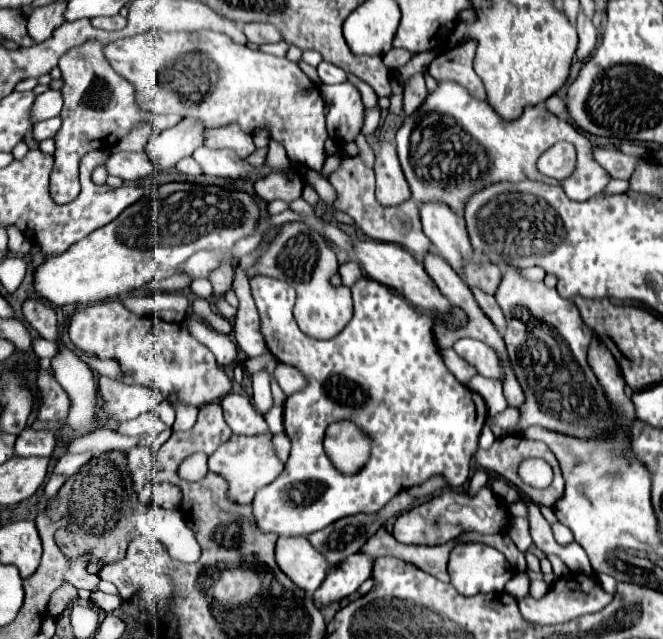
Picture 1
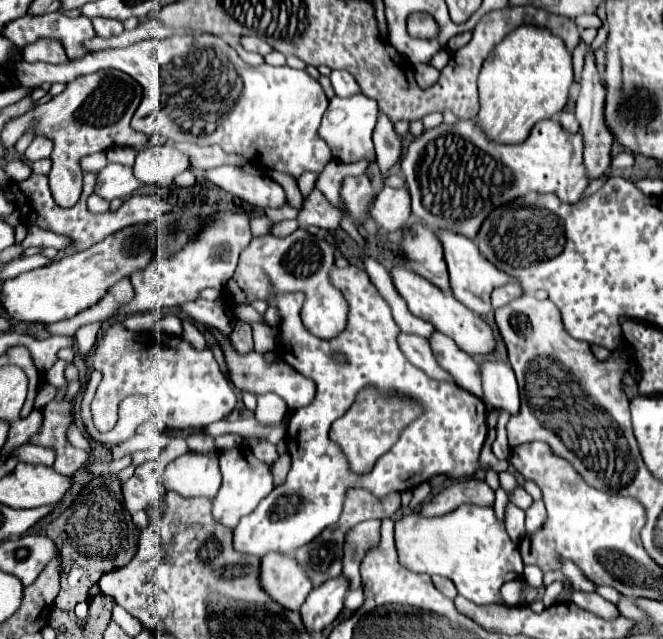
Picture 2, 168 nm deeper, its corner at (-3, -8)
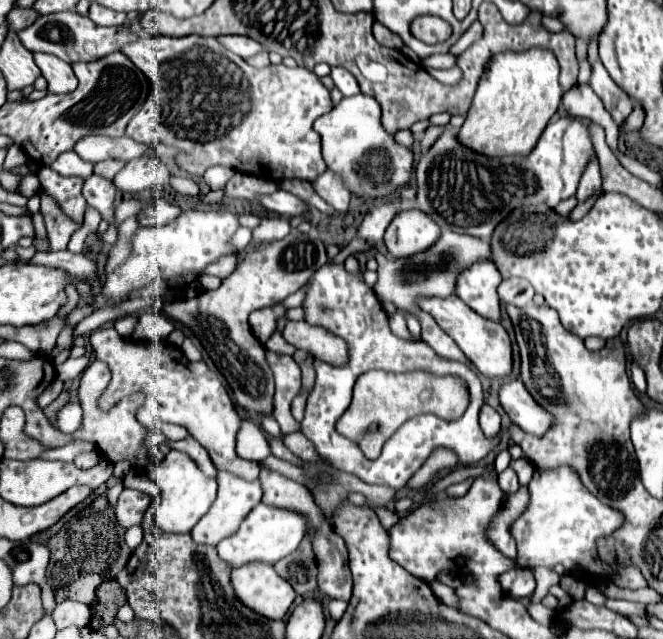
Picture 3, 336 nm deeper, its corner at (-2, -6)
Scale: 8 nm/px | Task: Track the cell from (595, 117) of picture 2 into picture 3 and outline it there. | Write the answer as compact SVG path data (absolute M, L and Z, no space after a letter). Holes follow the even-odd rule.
M592 155L584 173L582 173L582 179L580 179L580 185L578 185L578 201L586 201L598 187L600 187L602 179L600 179L600 163L598 163L598 157Z

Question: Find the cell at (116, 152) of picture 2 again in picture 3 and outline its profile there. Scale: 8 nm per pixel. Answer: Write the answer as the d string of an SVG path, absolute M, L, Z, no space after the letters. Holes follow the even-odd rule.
M108 159L108 161L100 161L94 165L94 173L96 175L102 175L106 179L112 179L120 169L124 167L124 161L120 159Z

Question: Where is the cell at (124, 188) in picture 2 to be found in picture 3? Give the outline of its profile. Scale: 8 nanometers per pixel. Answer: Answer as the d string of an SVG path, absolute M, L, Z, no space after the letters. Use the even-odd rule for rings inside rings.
M90 175L84 183L84 199L88 201L88 205L96 207L104 219L112 221L114 217L114 199L116 199L116 191L114 191L114 183L112 179L102 179L100 175Z

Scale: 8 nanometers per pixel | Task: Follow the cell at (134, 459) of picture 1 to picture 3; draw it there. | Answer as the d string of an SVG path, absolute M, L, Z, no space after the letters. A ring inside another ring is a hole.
M124 489L116 503L116 519L122 527L132 527L142 521L144 511L150 505L150 495L136 491L136 489Z

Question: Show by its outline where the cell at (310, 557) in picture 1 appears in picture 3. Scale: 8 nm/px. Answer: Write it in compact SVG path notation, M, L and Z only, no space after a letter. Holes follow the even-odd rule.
M246 563L234 569L232 585L246 607L270 619L282 619L296 599L296 591L270 563Z

